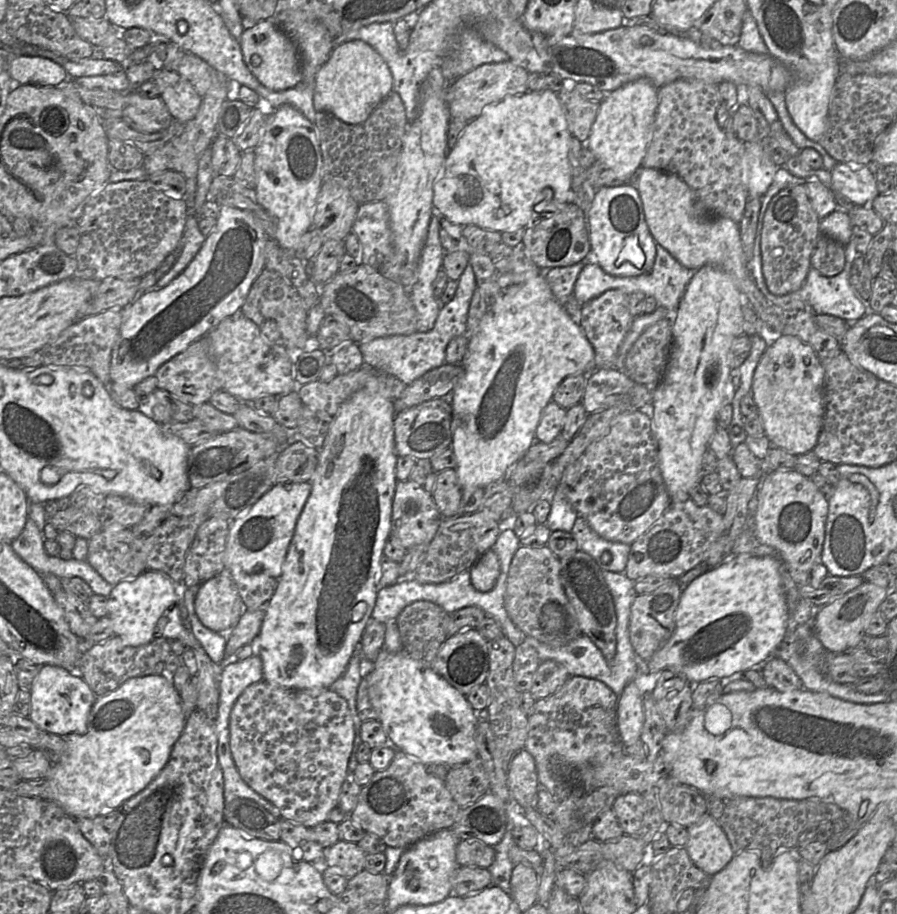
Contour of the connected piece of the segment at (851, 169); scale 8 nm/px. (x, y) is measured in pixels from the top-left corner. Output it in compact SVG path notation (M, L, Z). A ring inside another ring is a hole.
M837 163L831 170L831 190L839 200L869 206L879 195L873 165Z

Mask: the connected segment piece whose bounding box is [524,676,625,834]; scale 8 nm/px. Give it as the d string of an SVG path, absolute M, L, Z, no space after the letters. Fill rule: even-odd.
M571 676L563 686L561 686L552 695L536 700L532 713L528 716L528 734L525 741L524 749L529 752L535 760L538 783L542 784L552 796L555 803L555 810L550 815L553 816L556 823L566 834L570 833L572 811L575 809L577 802L586 795L588 791L597 789L592 787L592 769L595 765L603 764L607 759L620 757L624 752L624 745L620 739L617 728L617 701L618 696L602 681L597 679L586 678L583 676Z

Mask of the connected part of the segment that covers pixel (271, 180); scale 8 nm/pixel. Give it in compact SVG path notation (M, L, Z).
M283 105L270 113L254 148L256 197L261 206L277 219L274 240L285 249L296 249L301 237L311 229L322 185L322 156L318 132L300 111Z

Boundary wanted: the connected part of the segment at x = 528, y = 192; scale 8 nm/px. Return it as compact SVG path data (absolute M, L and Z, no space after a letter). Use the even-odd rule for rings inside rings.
M527 91L506 96L485 107L477 118L467 122L458 141L447 153L440 177L433 184L433 206L444 218L462 227L474 225L500 233L526 228L552 216L572 203L568 161L571 136L554 91ZM545 188L553 192L549 204L554 210L537 213L534 205L546 198L543 191Z

